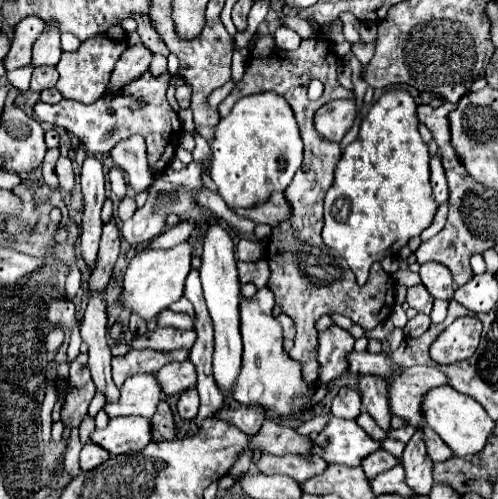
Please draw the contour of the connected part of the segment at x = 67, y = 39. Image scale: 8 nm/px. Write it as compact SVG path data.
M62 33L60 39L62 50L66 52L76 51L81 44L81 41L70 33Z

